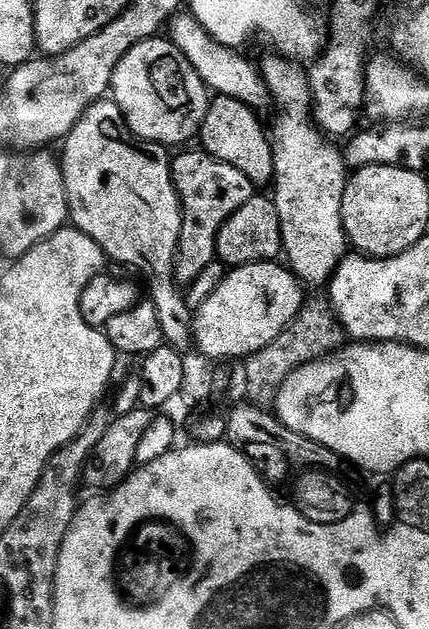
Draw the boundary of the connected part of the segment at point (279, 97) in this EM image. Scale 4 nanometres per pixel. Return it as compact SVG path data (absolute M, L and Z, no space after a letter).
M272 57L260 63L259 69L272 101L281 109L277 123L271 128L275 160L271 197L279 212L283 258L302 287L322 289L328 287L337 265L347 254L347 239L341 224L347 167L342 151L320 138L312 126L306 103L305 106L301 103L309 98L306 71L288 59Z

